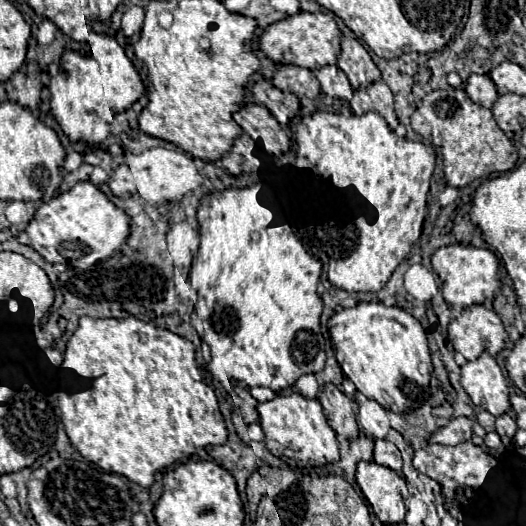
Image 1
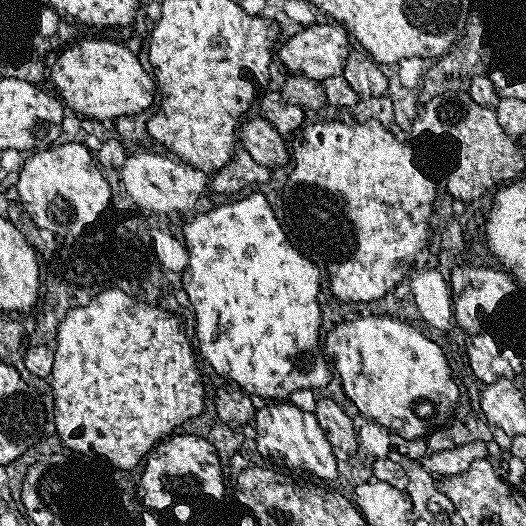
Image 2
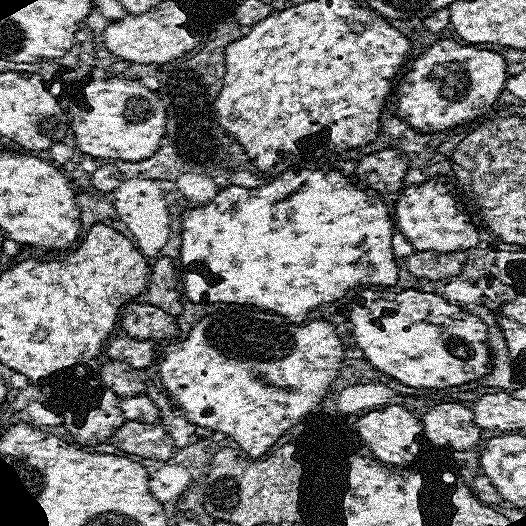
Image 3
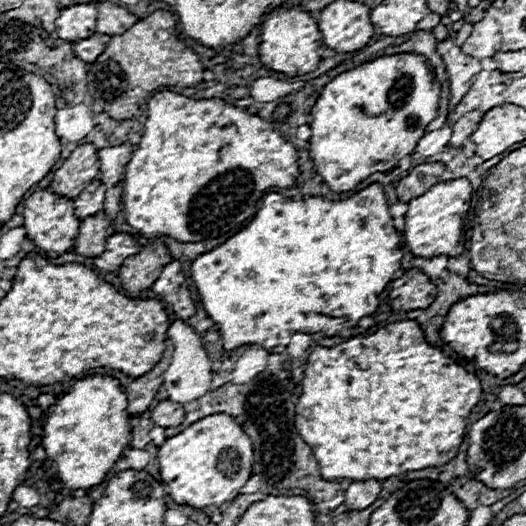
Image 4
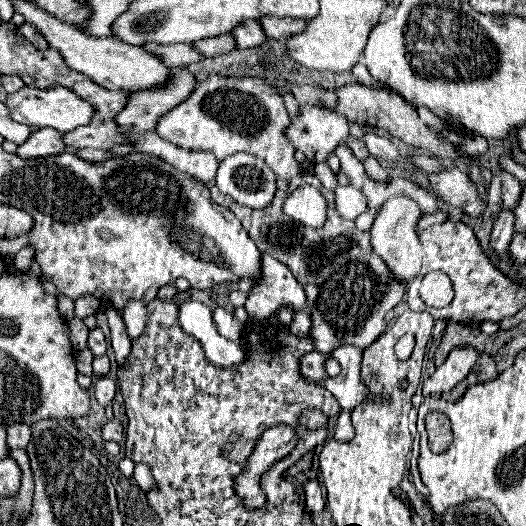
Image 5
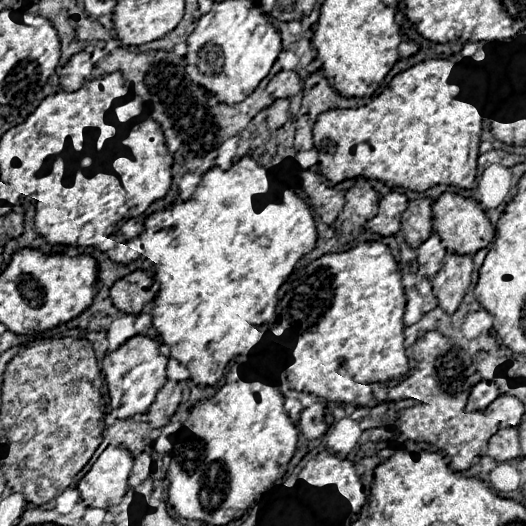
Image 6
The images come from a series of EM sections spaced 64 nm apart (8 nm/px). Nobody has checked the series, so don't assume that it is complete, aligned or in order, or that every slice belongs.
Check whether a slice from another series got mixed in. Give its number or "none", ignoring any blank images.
5

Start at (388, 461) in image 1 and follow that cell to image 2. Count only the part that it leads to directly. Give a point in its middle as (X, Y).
(388, 472)

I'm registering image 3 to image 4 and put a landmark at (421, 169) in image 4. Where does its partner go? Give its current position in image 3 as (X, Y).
(440, 275)

